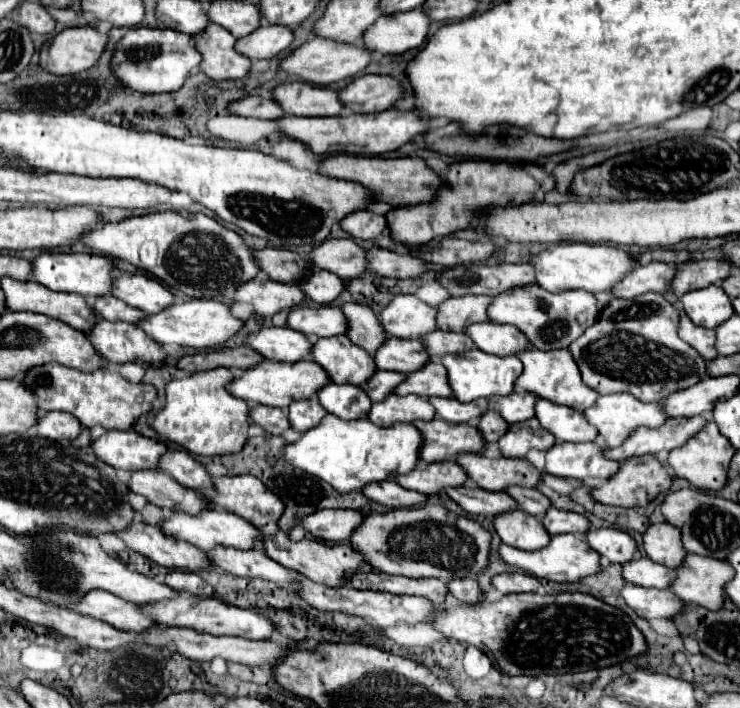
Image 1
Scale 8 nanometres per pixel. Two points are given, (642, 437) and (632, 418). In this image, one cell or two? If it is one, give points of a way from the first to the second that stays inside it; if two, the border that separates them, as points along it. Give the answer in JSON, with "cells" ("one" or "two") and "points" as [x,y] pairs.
{"cells":"two","points":[[607,448],[611,449],[622,446],[629,439],[629,436],[641,426],[660,428],[663,424],[666,424],[668,417]]}

